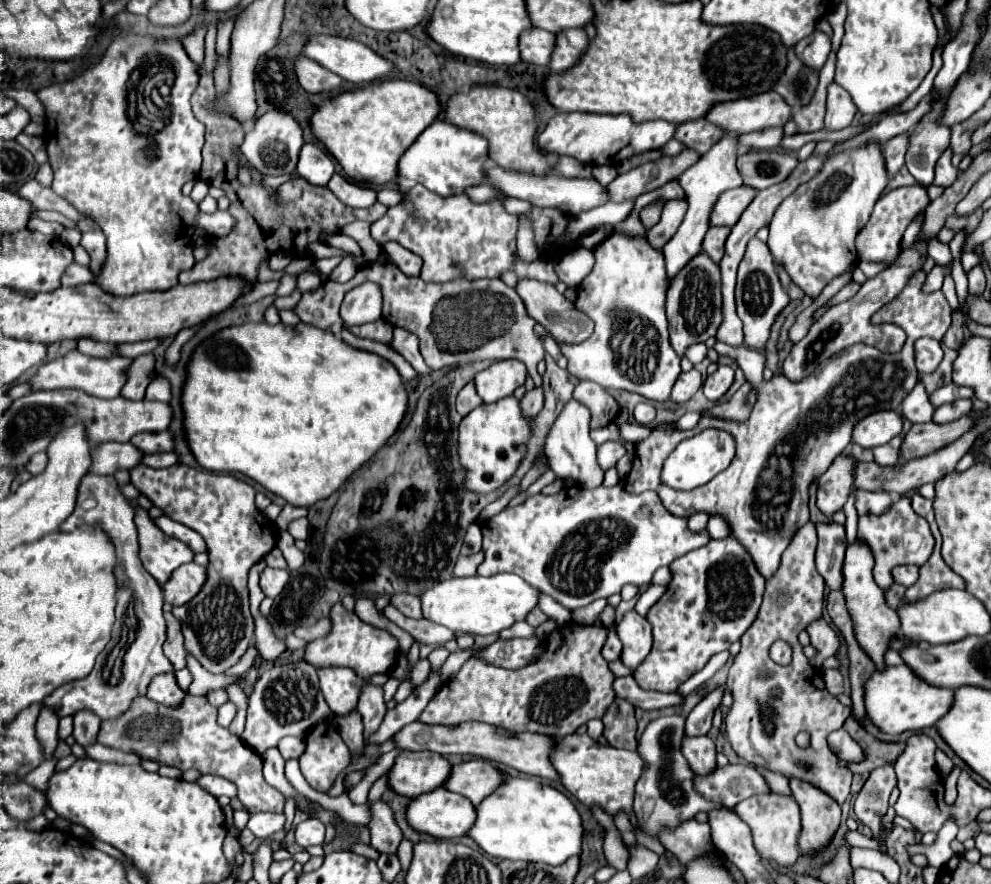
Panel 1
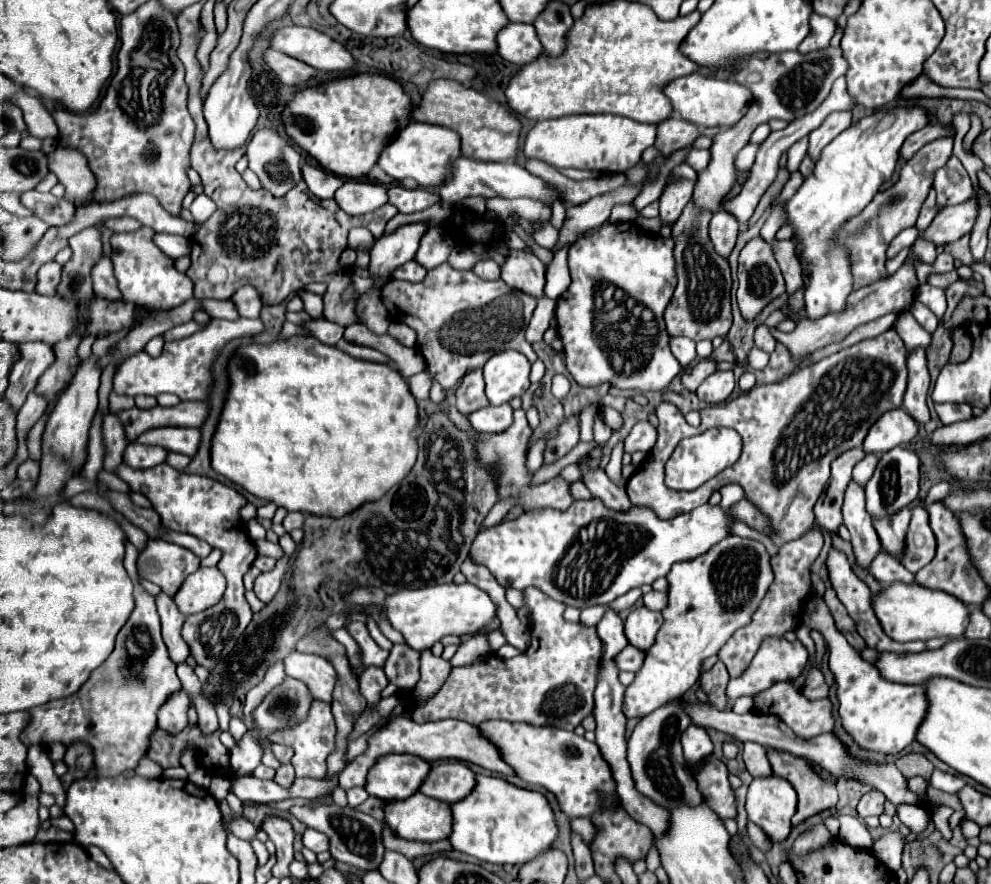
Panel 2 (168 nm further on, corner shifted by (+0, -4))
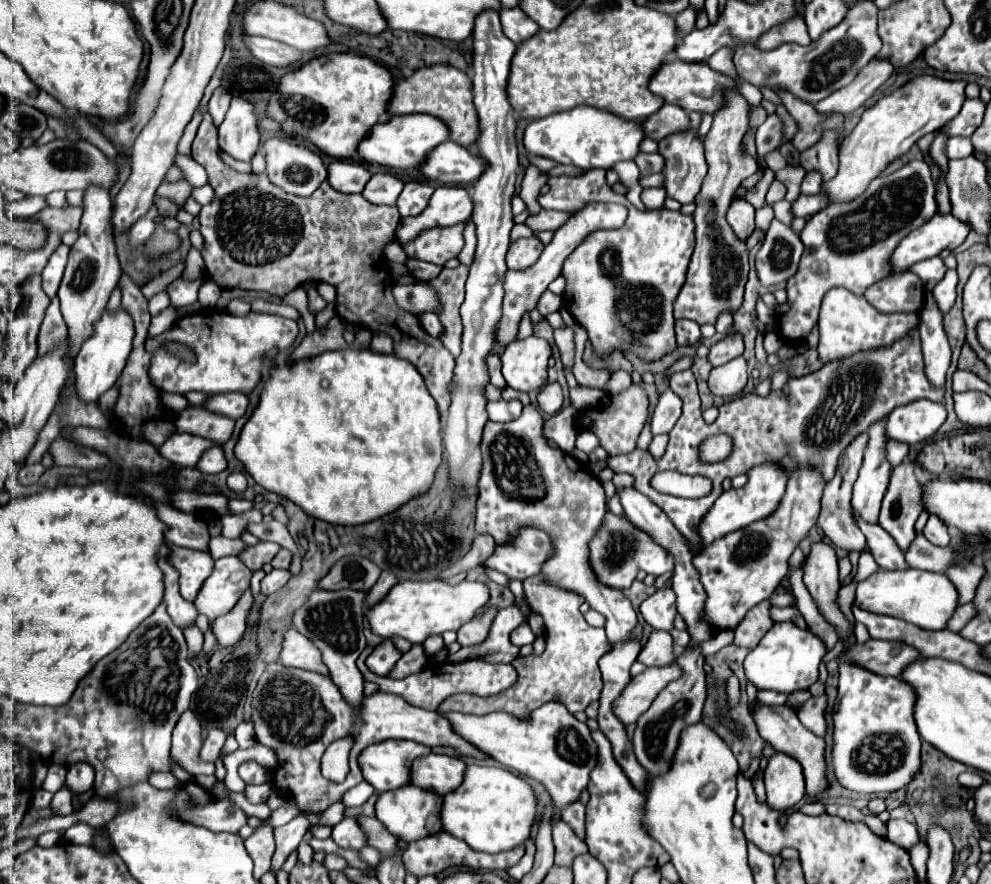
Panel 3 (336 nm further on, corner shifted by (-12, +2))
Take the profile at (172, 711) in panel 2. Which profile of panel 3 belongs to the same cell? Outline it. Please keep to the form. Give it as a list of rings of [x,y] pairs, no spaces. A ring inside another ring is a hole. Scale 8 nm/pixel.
[[[186,709],[172,733],[172,757],[190,775],[214,775],[214,763],[202,763],[198,751],[202,747],[200,739],[200,719],[192,709]]]

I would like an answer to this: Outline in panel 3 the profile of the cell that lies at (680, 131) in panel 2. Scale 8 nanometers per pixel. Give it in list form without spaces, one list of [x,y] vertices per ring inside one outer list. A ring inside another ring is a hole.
[[[664,105],[660,111],[656,111],[652,117],[644,121],[646,137],[668,137],[672,133],[684,131],[690,125],[690,117],[684,109],[676,105]]]

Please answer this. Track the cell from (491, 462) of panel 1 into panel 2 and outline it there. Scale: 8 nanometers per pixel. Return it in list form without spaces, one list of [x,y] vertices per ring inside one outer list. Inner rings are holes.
[[[504,403],[500,407],[488,405],[488,407],[468,415],[468,419],[470,419],[472,427],[476,427],[476,431],[500,433],[512,425],[512,407],[508,403]]]

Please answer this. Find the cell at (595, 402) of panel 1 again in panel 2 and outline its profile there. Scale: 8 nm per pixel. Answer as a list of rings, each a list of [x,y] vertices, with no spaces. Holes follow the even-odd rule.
[[[596,417],[596,423],[594,423],[594,441],[598,443],[598,447],[604,447],[604,445],[608,443],[610,435],[612,435],[612,429],[606,427],[606,425]]]

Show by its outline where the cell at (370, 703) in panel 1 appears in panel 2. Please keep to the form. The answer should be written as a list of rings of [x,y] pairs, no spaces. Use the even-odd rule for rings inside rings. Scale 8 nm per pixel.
[[[366,667],[360,673],[358,683],[360,683],[360,693],[372,705],[372,703],[380,701],[380,691],[388,685],[388,679],[386,679],[382,667]]]

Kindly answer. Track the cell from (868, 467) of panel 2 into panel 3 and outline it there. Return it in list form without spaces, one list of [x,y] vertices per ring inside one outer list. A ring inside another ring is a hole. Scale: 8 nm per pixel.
[[[888,441],[888,445],[886,445],[884,453],[886,453],[888,463],[896,465],[896,463],[900,463],[900,461],[904,461],[904,459],[906,459],[906,455],[908,455],[908,445],[898,443],[898,441]]]

